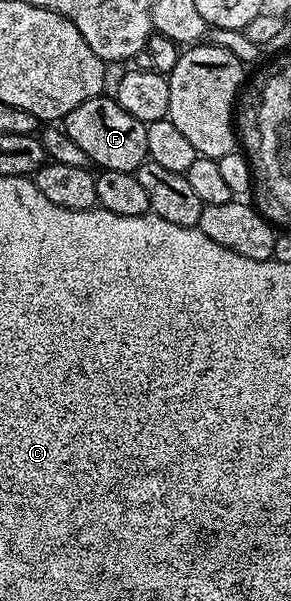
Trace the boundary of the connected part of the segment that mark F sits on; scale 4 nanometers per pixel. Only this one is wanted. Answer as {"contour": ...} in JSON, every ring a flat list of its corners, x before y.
{"contour":[[110,95,94,96,81,102,77,110,66,116,65,127,69,138,73,138,73,142,77,142,77,146,89,154,92,165,100,169,134,172,148,159,147,125,133,118,133,114,125,114,125,110,121,110]]}

